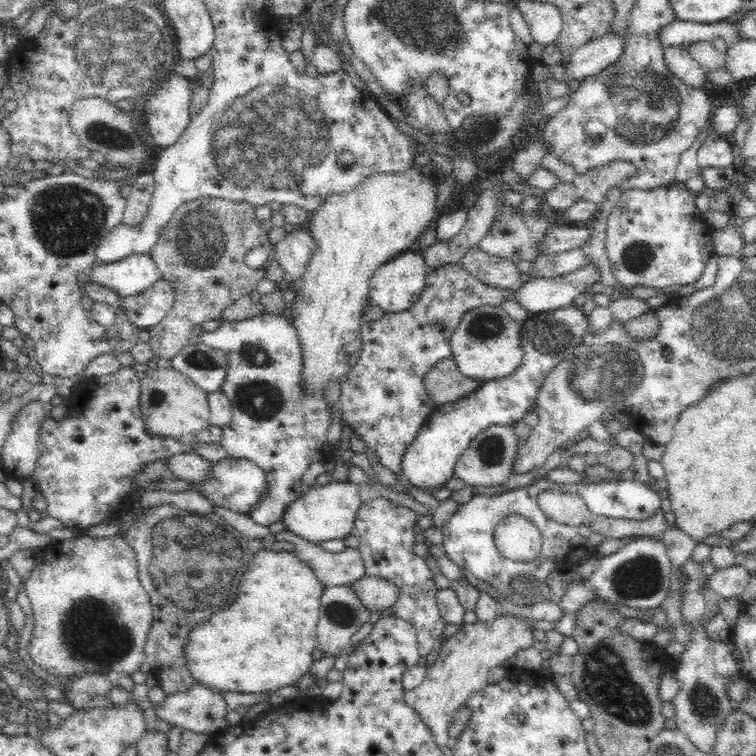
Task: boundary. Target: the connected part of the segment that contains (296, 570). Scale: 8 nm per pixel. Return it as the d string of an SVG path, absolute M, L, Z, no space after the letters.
M264 548L255 552L252 562L248 564L248 570L244 572L244 576L242 576L242 580L240 580L240 596L236 598L236 602L232 602L226 610L220 610L220 612L212 614L208 620L192 626L192 630L189 632L188 642L184 647L184 656L187 660L188 671L190 671L192 676L202 685L214 687L224 692L230 690L230 692L263 692L268 694L270 690L275 691L278 688L282 688L282 686L295 685L297 680L302 678L302 676L310 670L310 666L312 666L313 662L312 650L318 648L316 644L316 625L319 622L320 598L324 589L324 585L320 583L320 580L316 577L316 573L314 573L314 569L306 565L304 561L300 561L300 559L294 555L294 552L279 552L271 548Z

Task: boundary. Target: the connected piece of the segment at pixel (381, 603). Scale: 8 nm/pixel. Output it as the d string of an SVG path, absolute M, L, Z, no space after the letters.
M364 575L356 582L352 582L350 587L354 587L362 605L370 612L382 611L394 606L400 596L400 589L396 585L380 577Z

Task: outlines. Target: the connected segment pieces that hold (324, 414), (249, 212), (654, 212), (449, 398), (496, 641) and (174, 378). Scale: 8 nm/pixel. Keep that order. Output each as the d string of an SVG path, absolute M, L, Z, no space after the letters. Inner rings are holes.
M262 312L255 318L224 322L214 332L199 331L199 340L225 354L227 358L226 380L220 391L231 404L231 421L221 427L220 444L230 457L242 457L256 463L266 477L266 492L249 512L255 523L269 528L281 525L288 504L305 493L302 476L313 462L332 462L333 446L326 438L331 413L326 405L324 391L308 395L302 381L303 356L296 327L288 314L274 315Z
M212 196L200 197L181 204L173 212L172 220L162 228L159 240L150 250L150 256L156 262L160 280L170 282L175 293L172 309L168 315L154 327L150 327L149 343L154 355L159 358L171 359L187 344L190 336L199 330L203 322L221 320L224 308L234 304L242 296L250 295L256 290L258 283L266 278L268 266L275 261L275 246L269 240L269 233L262 229L260 221L256 219L255 207L250 203L236 202ZM258 247L264 247L270 259L260 268L250 268L244 263L249 252Z
M682 184L664 185L650 190L637 188L623 190L619 201L607 217L606 252L612 275L622 287L630 290L636 286L659 291L662 288L681 287L698 280L714 253L713 228L706 224L695 207L695 194Z
M452 356L436 363L425 375L426 393L436 406L459 400L482 385L482 381L460 374Z
M498 614L492 622L463 623L456 634L441 644L438 658L427 668L420 686L404 691L404 701L428 726L438 747L444 747L450 738L448 728L452 714L458 708L466 707L468 698L486 686L490 669L505 664L505 660L514 657L520 649L533 646L532 626L535 622L529 618Z
M172 367L151 368L146 372L146 377L141 380L139 405L145 429L152 436L169 436L176 439L184 434L198 436L199 432L209 425L207 393L198 389L185 374Z

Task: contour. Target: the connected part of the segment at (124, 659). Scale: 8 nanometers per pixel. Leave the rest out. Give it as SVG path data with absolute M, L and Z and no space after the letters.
M118 535L106 538L73 536L71 539L50 543L46 550L36 551L35 564L28 578L22 583L22 587L31 602L34 616L33 633L27 647L30 658L36 664L39 664L41 668L44 668L46 672L58 677L60 680L71 679L87 672L106 675L108 672L126 672L126 674L132 674L138 671L140 665L145 662L144 645L146 644L147 634L153 621L152 605L148 593L141 585L138 569L136 553L132 550L131 546L128 546L125 537L119 537Z

